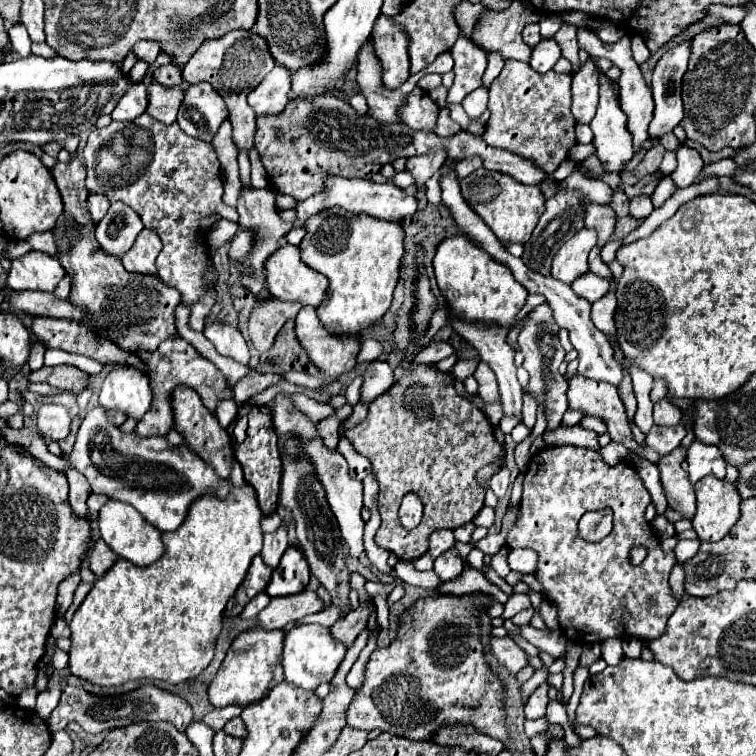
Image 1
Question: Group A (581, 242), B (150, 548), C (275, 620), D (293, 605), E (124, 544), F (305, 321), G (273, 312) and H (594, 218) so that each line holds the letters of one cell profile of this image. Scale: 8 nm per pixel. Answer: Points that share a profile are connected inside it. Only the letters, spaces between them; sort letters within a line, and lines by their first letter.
A
B E
C D
F
G
H

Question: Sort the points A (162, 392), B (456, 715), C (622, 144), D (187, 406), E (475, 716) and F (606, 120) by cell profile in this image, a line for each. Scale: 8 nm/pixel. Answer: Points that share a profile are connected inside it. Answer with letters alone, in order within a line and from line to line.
A
B E
C F
D

